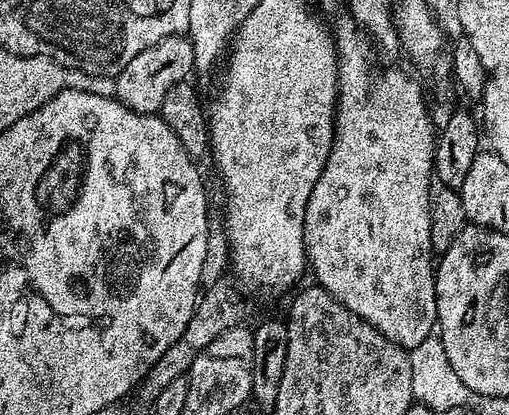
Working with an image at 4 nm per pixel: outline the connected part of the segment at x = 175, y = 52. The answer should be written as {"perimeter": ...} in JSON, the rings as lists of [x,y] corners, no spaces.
{"perimeter":[[[187,34],[171,35],[158,41],[158,45],[150,45],[150,49],[142,49],[142,53],[138,53],[138,57],[134,57],[134,61],[126,65],[126,69],[122,69],[114,76],[115,98],[143,115],[157,114],[166,93],[170,93],[174,85],[185,82],[191,76],[188,74],[193,74],[193,71],[194,49],[191,39]]]}

